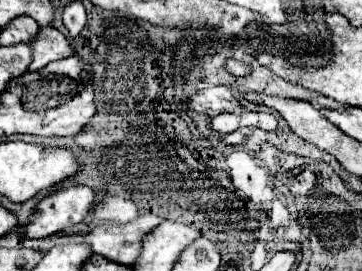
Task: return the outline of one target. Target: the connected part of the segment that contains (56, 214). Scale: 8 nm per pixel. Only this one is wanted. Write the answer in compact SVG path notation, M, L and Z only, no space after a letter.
M73 186L49 194L39 202L31 222L25 226L25 236L43 238L69 230L89 214L95 196L89 186Z

